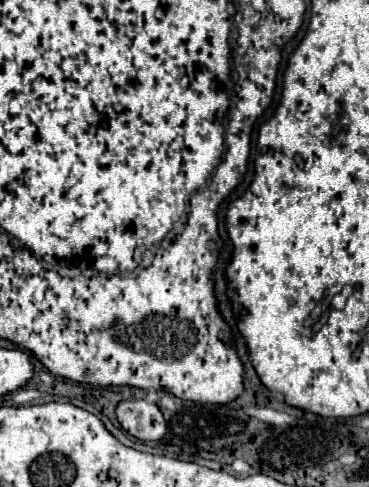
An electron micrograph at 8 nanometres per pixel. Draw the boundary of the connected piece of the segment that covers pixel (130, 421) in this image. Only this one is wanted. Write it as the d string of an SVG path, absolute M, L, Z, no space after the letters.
M144 399L120 401L116 405L116 419L126 433L140 441L158 441L166 433L166 421L158 405Z

